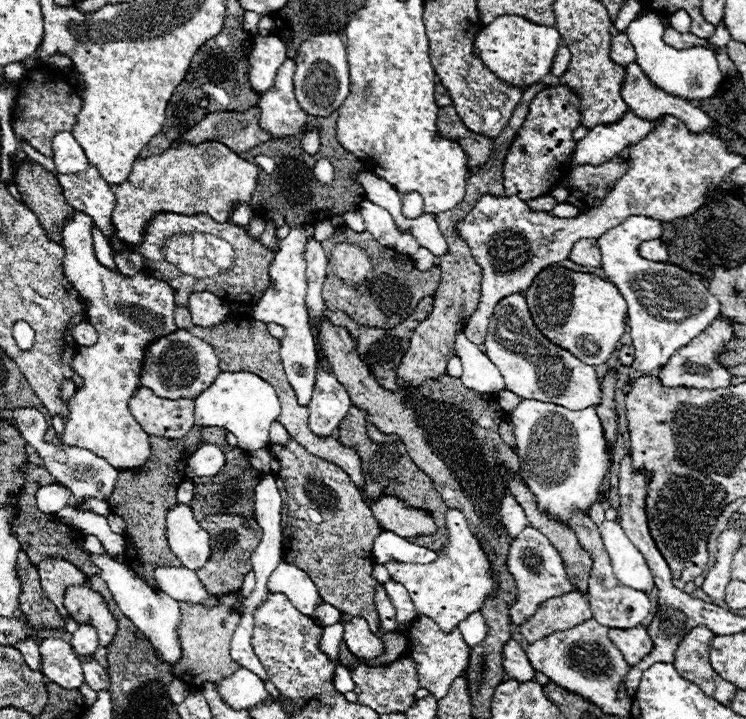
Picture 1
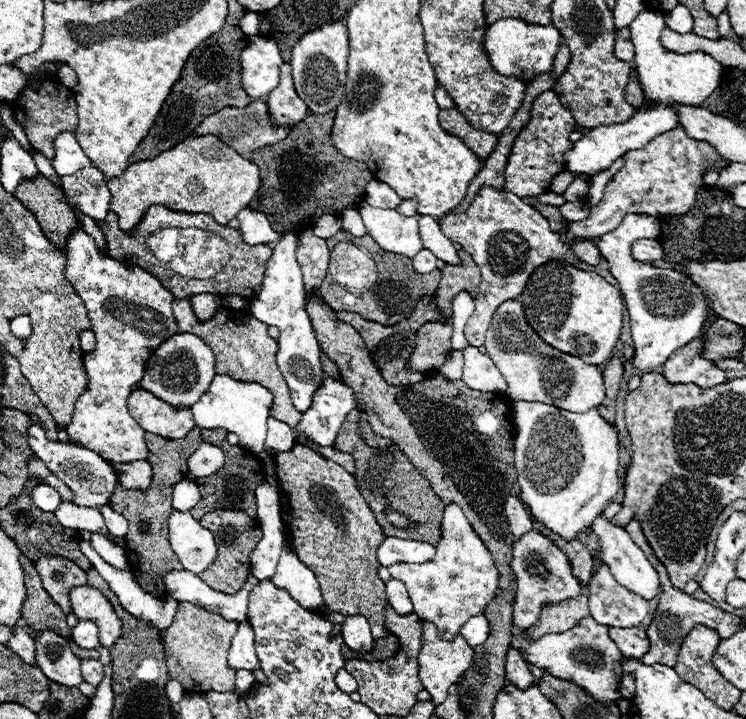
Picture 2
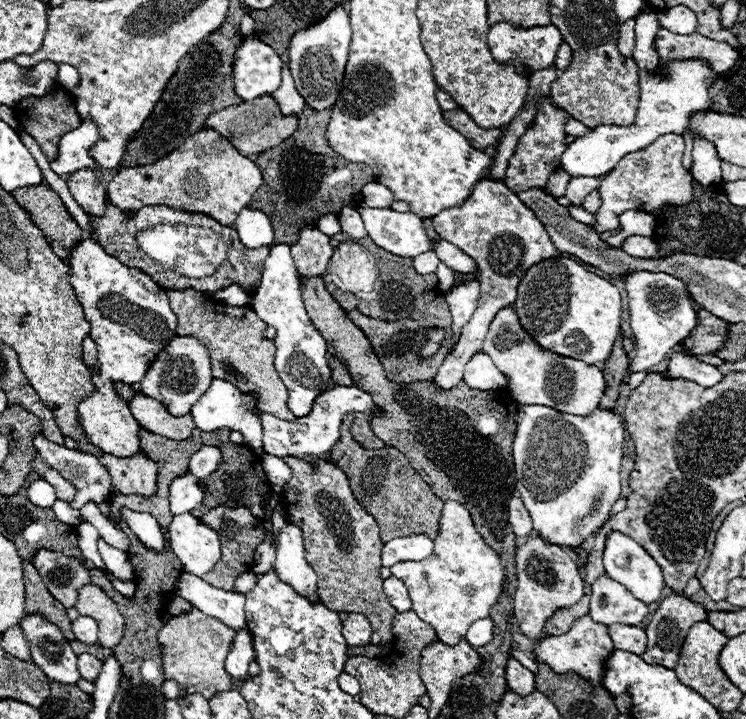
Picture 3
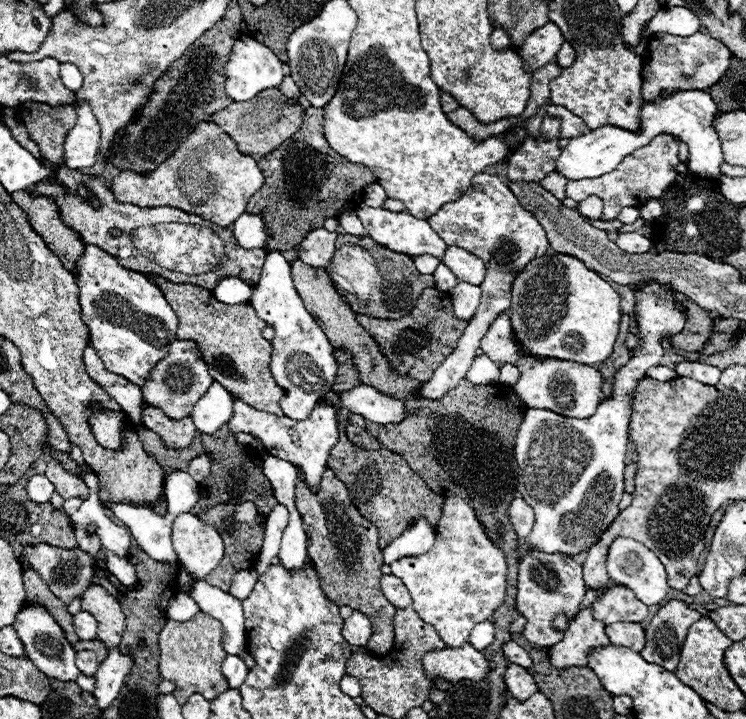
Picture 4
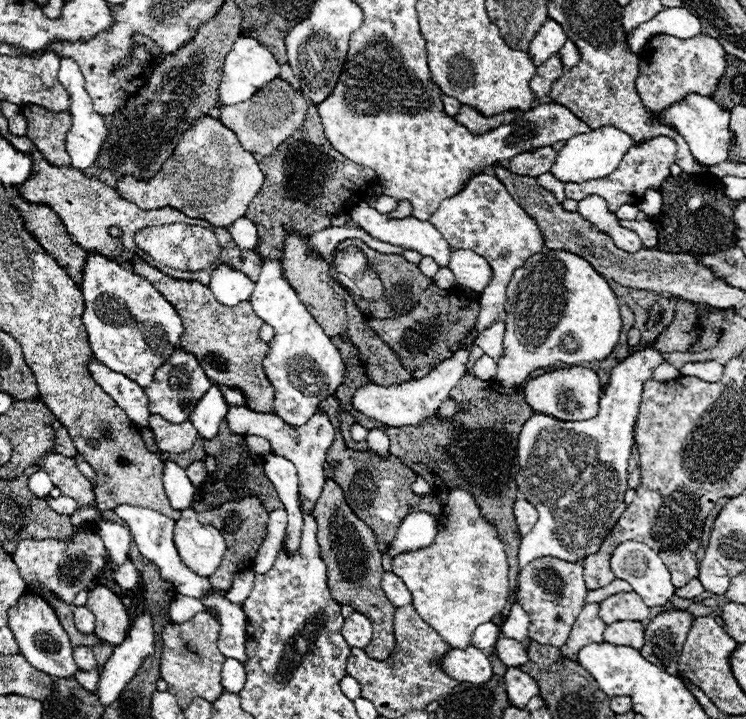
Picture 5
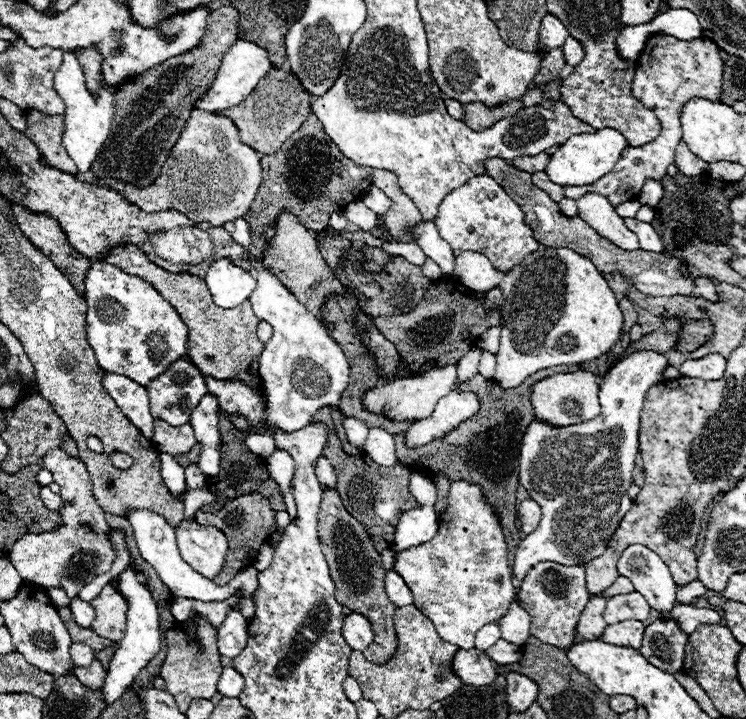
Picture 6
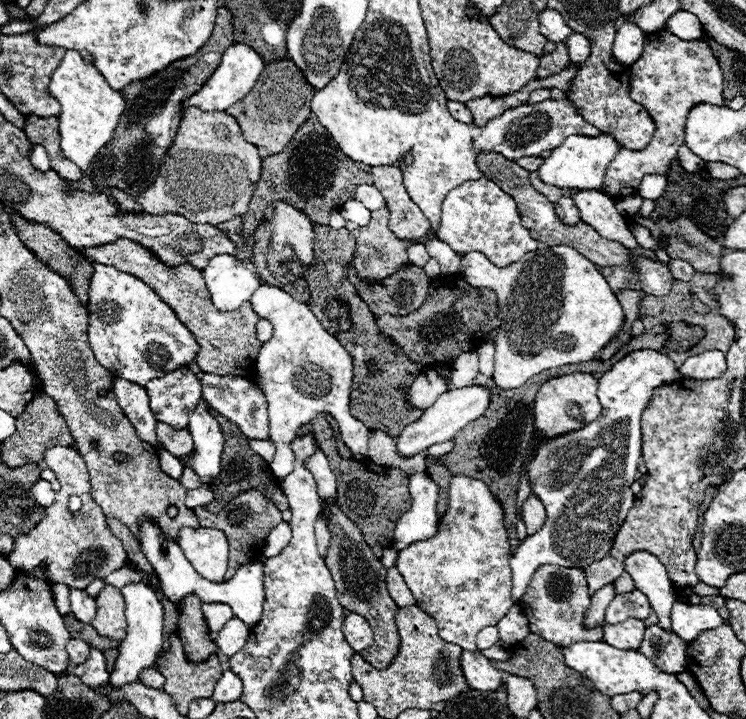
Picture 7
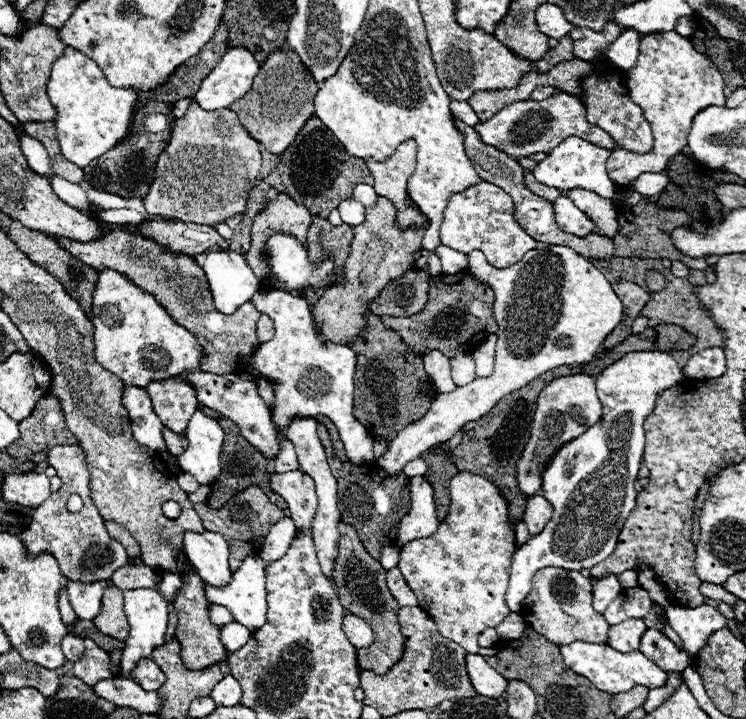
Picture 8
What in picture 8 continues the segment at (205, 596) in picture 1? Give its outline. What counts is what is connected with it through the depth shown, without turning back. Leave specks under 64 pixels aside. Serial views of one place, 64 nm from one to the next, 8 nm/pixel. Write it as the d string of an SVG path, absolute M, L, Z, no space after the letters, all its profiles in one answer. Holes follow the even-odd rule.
M230 622L222 626L222 642L228 648L228 652L234 652L238 648L242 648L248 640L250 640L250 630L246 630L242 624L238 622Z

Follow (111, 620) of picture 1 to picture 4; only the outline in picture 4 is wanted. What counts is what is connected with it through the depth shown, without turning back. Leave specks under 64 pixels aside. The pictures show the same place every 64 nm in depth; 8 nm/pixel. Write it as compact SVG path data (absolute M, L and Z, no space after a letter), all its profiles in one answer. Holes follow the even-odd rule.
M94 584L82 594L82 610L94 614L98 622L96 638L102 640L108 648L120 646L122 632L126 628L126 616L120 608L120 602L106 592L106 588Z

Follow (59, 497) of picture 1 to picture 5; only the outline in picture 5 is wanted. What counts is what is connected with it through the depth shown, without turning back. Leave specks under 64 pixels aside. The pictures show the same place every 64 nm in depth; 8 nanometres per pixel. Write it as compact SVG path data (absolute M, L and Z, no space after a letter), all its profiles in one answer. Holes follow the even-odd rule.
M38 470L36 474L32 474L30 480L28 480L28 486L30 486L30 490L32 490L34 494L38 494L38 496L46 496L46 494L50 494L50 490L54 488L50 476L48 476L44 470Z

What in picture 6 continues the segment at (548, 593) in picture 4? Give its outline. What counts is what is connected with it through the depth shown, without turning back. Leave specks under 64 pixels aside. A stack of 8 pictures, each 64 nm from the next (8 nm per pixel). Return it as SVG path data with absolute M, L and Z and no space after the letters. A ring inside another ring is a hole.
M540 562L526 574L526 580L516 596L518 604L530 614L530 634L558 648L568 648L576 638L576 624L586 608L590 594L586 590L582 566L562 566L556 562Z

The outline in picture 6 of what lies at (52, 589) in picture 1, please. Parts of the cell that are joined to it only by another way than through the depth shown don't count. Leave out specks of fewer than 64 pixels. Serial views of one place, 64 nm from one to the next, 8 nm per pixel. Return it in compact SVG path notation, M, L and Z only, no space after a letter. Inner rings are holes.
M60 448L48 450L42 458L42 468L50 470L54 476L54 482L60 484L60 498L74 498L74 506L62 506L58 510L60 514L60 528L40 534L26 534L18 538L8 552L10 564L18 570L18 574L28 582L38 582L46 588L58 588L62 586L68 590L68 598L74 598L92 578L104 574L110 570L110 566L116 560L116 550L112 548L108 524L104 520L104 512L98 506L94 494L92 494L92 482L90 474L86 470L86 464L66 454Z

